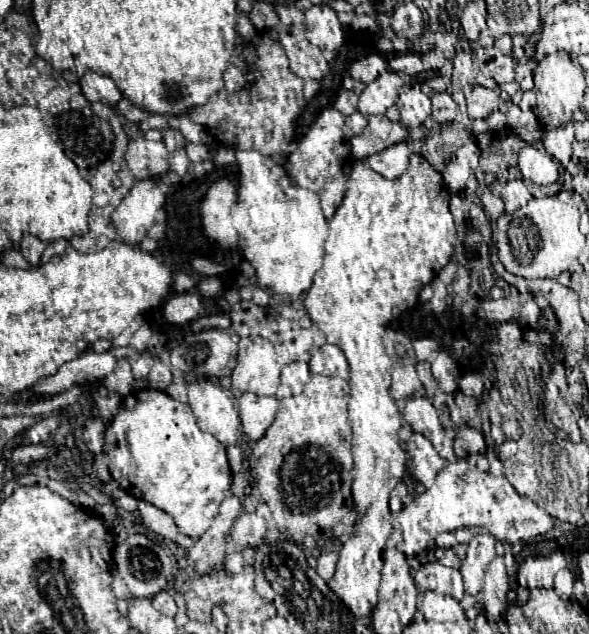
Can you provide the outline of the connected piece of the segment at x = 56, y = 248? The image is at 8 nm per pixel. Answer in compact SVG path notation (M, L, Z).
M53 240L53 242L49 244L49 248L45 250L41 262L47 262L53 254L61 254L61 252L65 252L67 248L69 248L69 242L67 242L67 240Z

